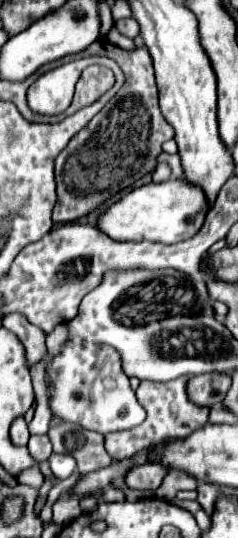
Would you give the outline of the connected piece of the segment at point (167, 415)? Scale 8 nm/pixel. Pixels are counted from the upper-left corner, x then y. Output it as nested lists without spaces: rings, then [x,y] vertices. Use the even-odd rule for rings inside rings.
[[[177,378],[171,382],[141,382],[137,388],[137,400],[145,408],[147,418],[143,424],[131,428],[131,430],[121,430],[105,436],[105,450],[113,460],[129,458],[137,454],[139,450],[151,450],[157,440],[169,440],[169,438],[185,438],[197,428],[203,428],[207,424],[209,408],[207,406],[197,406],[187,398],[187,380],[189,378]]]

